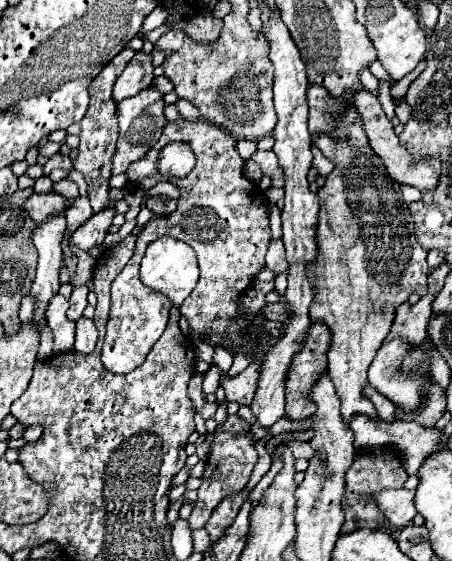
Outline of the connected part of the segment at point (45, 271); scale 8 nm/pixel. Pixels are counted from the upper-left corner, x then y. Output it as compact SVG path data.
M57 216L57 218L51 218L47 220L45 224L39 224L33 232L33 242L37 246L37 252L39 252L39 262L37 262L37 276L35 276L35 282L31 286L31 296L35 296L35 310L33 310L33 322L35 322L35 328L41 330L41 344L39 344L39 354L45 356L45 354L51 354L51 348L53 348L53 336L51 336L51 330L47 328L47 318L45 318L45 310L49 306L49 300L59 292L59 268L61 268L61 240L63 240L63 232L67 228L67 222L65 222L65 216Z

